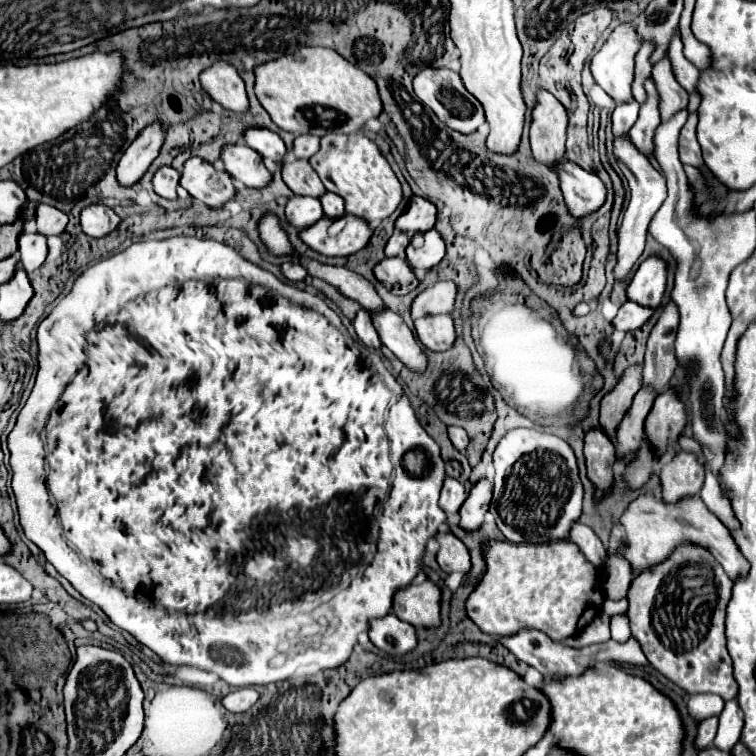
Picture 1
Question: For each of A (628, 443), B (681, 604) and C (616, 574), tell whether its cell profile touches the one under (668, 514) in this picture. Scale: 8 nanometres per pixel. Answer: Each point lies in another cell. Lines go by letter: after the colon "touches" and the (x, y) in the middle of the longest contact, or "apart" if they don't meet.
A: apart
B: touches (692, 544)
C: touches (628, 563)

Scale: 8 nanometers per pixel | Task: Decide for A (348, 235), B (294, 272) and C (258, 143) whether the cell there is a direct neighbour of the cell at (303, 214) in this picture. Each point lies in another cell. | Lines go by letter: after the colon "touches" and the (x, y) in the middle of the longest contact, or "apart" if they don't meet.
A: touches (310, 224)
B: apart
C: apart

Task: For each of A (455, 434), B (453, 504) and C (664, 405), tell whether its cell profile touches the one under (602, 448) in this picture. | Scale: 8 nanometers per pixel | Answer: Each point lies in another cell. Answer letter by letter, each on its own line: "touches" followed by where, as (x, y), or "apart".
A: apart
B: apart
C: apart

